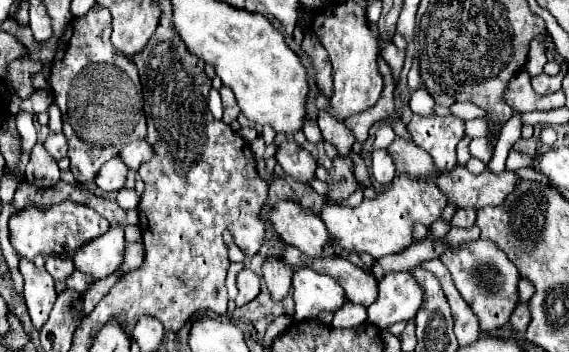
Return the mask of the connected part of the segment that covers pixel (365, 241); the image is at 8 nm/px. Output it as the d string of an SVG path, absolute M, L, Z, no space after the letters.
M395 174L387 192L381 192L375 200L365 200L355 208L325 204L321 220L325 222L333 242L345 250L369 252L375 260L387 254L397 254L413 244L413 226L419 222L431 226L441 218L443 208L447 206L447 196L435 184L433 178L413 178L407 174Z

